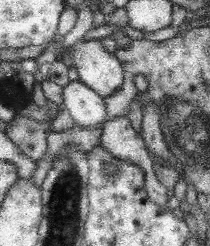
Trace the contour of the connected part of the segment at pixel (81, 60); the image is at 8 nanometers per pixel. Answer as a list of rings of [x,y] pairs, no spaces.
[[[102,39],[79,41],[71,47],[73,65],[79,80],[95,88],[101,96],[111,96],[119,91],[125,78],[118,56],[110,53]]]

